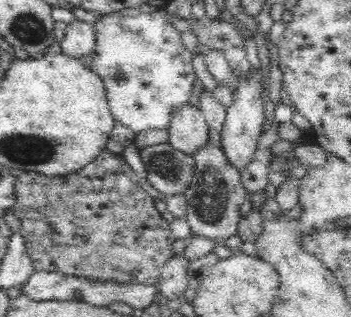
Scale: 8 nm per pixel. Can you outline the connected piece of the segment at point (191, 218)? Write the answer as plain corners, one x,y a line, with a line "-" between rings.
203,87
200,110
204,113
209,126
209,139
207,145
193,155
196,168
184,194
188,204
186,217
193,236
201,236
221,245
230,237
238,235
240,220
247,213
248,194
241,183
240,171
228,161
221,145
220,135
227,108
213,96
213,92

